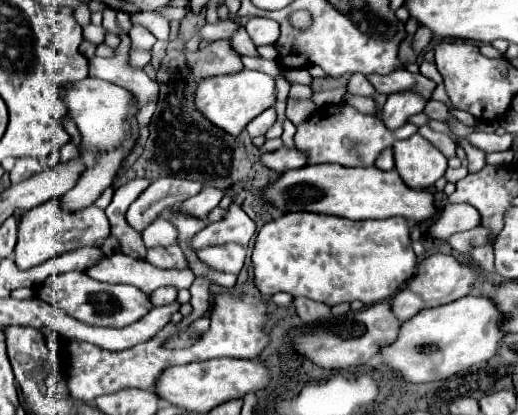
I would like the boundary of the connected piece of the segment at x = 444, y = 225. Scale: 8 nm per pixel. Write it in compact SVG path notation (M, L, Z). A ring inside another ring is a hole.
M445 204L431 226L431 236L447 240L449 236L481 226L481 214L471 204Z

